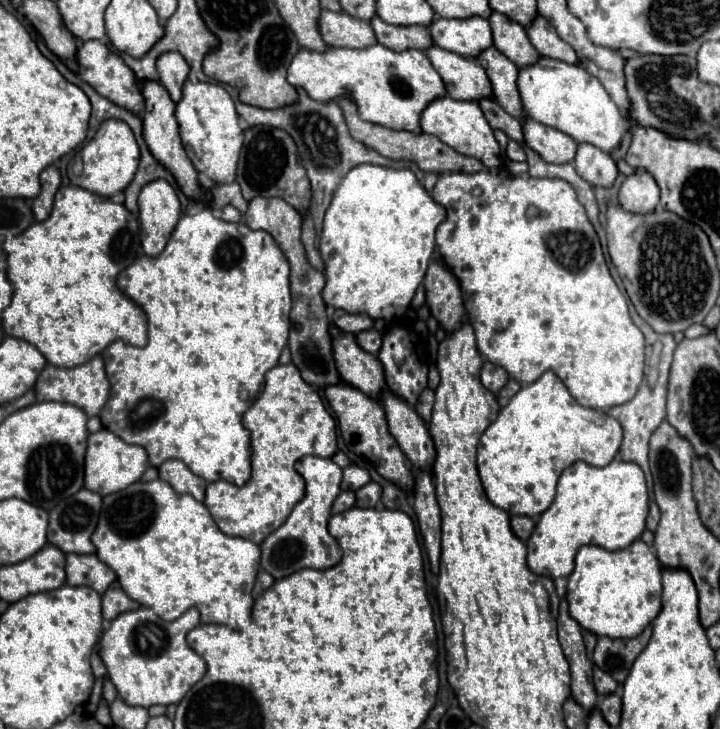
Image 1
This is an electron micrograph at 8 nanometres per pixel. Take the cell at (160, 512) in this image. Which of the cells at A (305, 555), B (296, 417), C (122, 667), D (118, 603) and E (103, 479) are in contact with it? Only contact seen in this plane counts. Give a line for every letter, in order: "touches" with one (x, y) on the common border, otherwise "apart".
A: touches (260, 556)
B: touches (226, 533)
C: touches (172, 619)
D: touches (126, 593)
E: touches (121, 489)

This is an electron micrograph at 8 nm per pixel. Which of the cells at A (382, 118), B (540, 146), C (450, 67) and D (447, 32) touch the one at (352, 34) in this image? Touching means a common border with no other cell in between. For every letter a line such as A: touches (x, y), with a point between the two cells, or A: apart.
A: touches (351, 47)
B: apart
C: apart
D: apart

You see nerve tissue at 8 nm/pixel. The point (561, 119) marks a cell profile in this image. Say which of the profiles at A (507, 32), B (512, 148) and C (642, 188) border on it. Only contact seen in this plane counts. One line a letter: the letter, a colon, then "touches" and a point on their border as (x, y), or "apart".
A: touches (532, 64)
B: apart
C: apart

